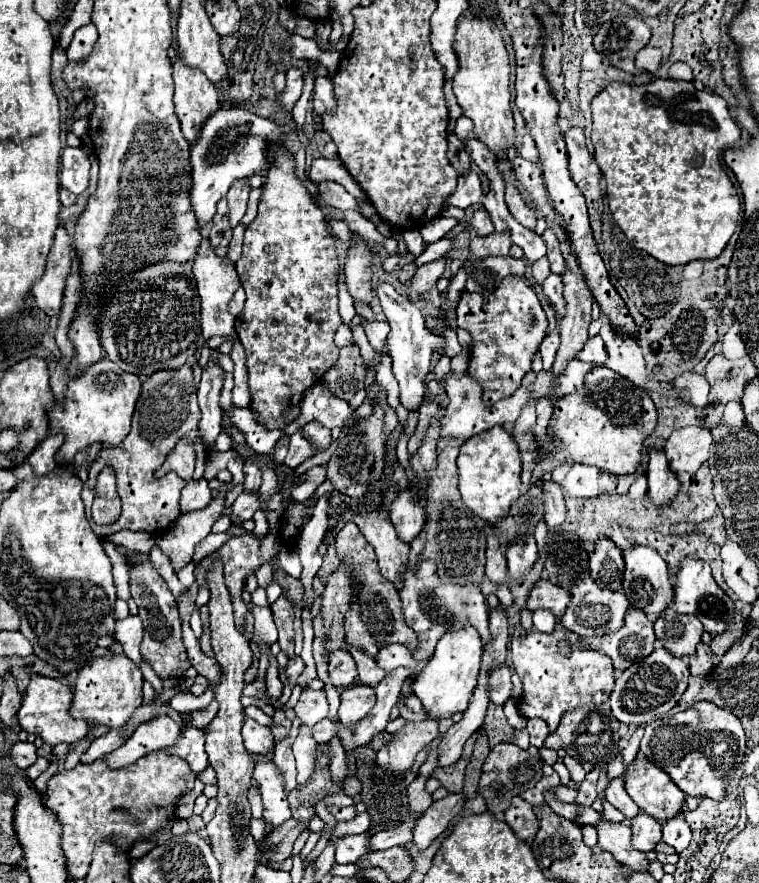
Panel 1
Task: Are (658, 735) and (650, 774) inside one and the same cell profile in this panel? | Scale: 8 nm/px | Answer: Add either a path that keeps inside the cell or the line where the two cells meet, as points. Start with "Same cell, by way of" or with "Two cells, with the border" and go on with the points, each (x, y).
Two cells, with the border (640, 753), (650, 761), (653, 761), (654, 765), (659, 765), (660, 769), (663, 769), (676, 785)

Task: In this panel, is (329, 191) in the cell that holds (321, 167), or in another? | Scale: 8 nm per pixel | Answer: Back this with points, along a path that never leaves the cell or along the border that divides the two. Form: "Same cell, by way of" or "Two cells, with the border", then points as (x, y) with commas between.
Two cells, with the border (317, 184), (322, 183), (322, 181), (339, 183), (342, 187), (346, 188), (350, 195), (353, 195), (359, 201)

